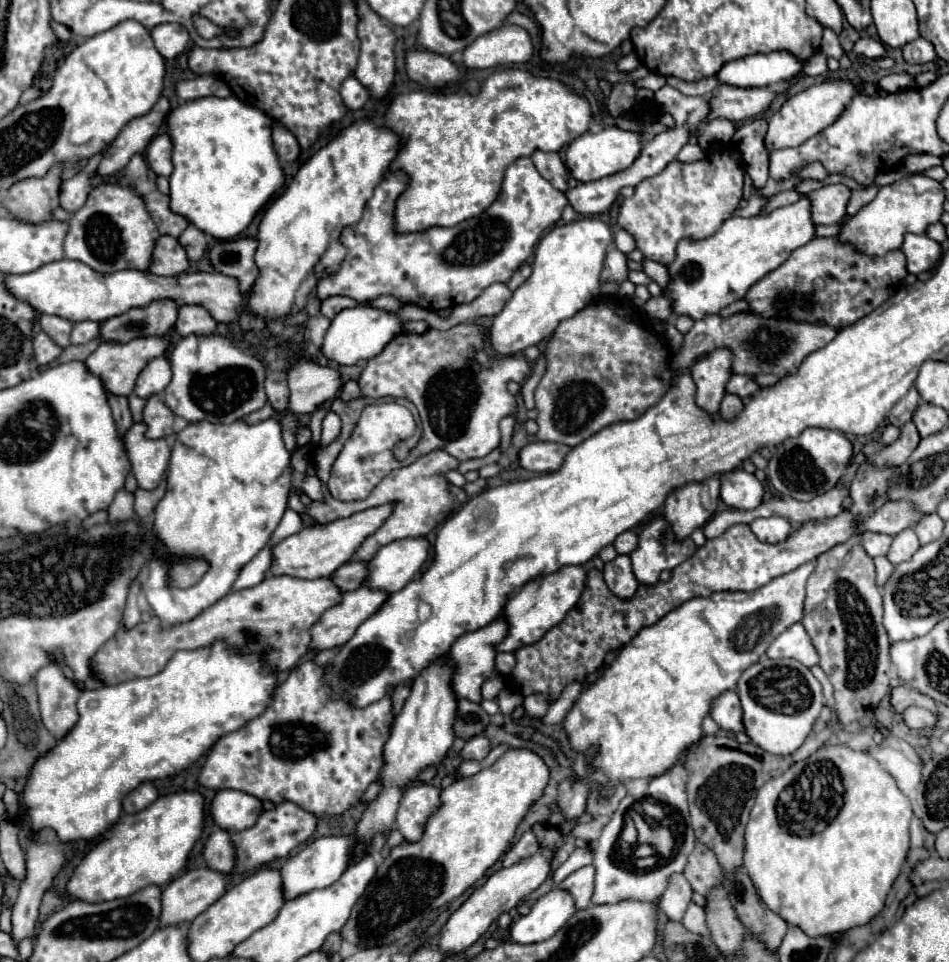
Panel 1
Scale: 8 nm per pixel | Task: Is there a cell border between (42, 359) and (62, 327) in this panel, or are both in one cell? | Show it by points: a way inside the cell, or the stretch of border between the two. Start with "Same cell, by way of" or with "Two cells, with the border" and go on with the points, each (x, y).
Two cells, with the border (38, 329), (45, 331), (60, 347), (63, 348)

